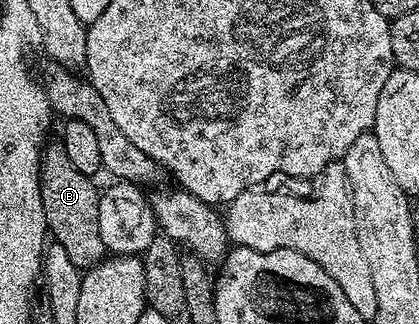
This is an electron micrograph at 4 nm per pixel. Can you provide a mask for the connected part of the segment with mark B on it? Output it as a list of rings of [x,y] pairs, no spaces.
[[[45,144],[40,155],[42,211],[46,215],[51,240],[64,248],[66,255],[70,255],[71,261],[81,271],[91,269],[106,256],[101,232],[98,229],[98,205],[101,190],[96,189],[96,183],[93,178],[82,175],[82,171],[74,168],[74,163],[70,163],[63,144]]]

